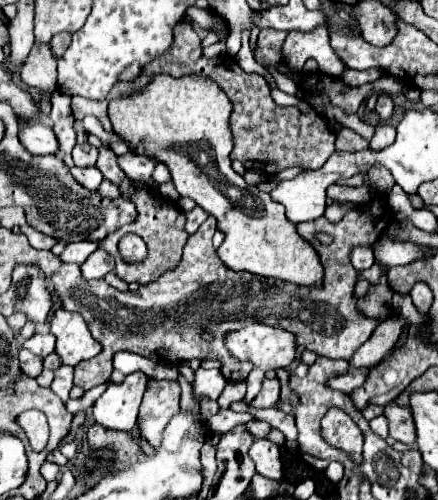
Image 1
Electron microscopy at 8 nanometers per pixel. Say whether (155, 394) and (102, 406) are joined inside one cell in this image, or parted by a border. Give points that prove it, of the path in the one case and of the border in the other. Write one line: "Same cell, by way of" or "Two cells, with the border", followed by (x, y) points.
Two cells, with the border (151, 379), (147, 383), (146, 392), (144, 392), (142, 403), (139, 407), (136, 428), (146, 442), (154, 448)

